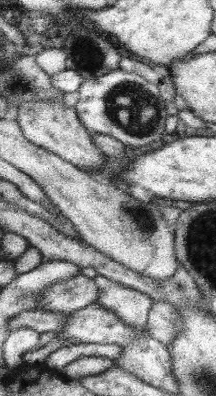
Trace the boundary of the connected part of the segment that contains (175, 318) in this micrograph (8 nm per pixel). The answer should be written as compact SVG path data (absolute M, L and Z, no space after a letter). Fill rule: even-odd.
M153 301L148 315L148 335L169 346L182 331L180 314L167 302Z

